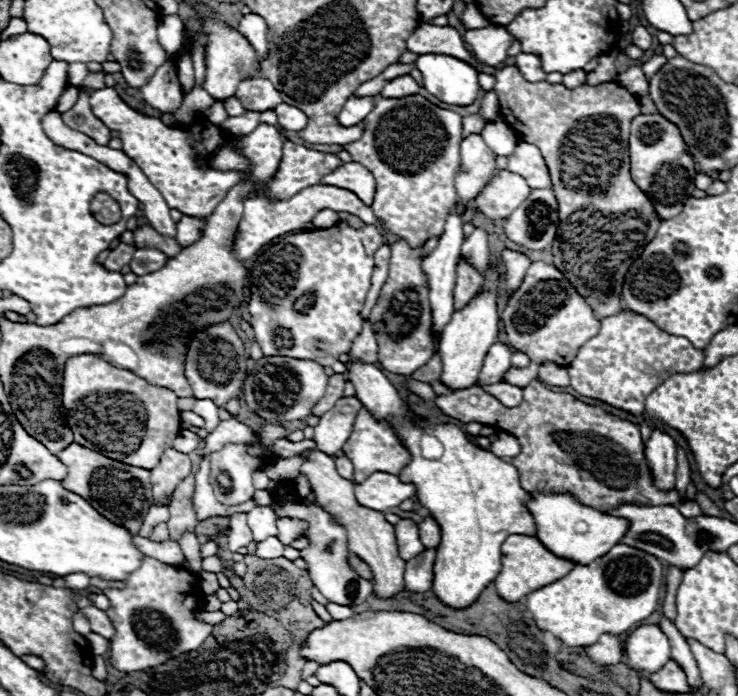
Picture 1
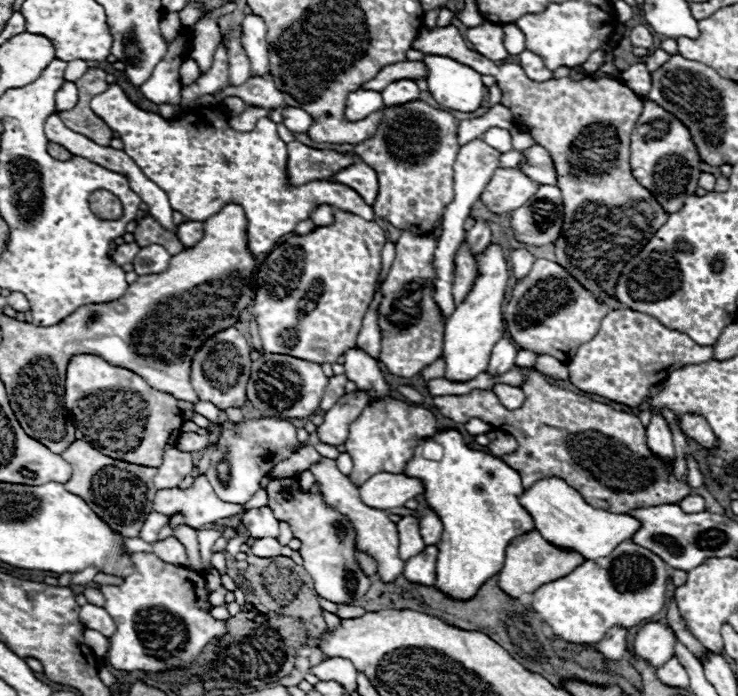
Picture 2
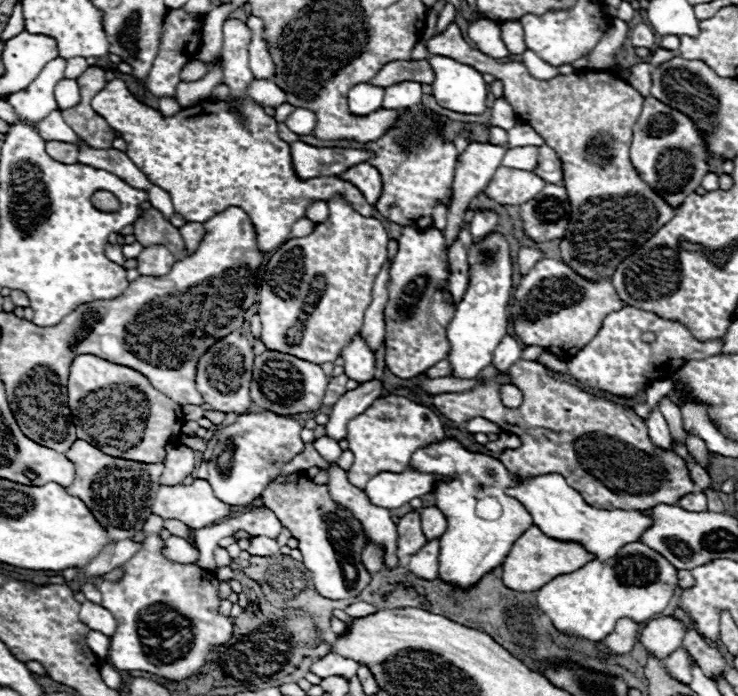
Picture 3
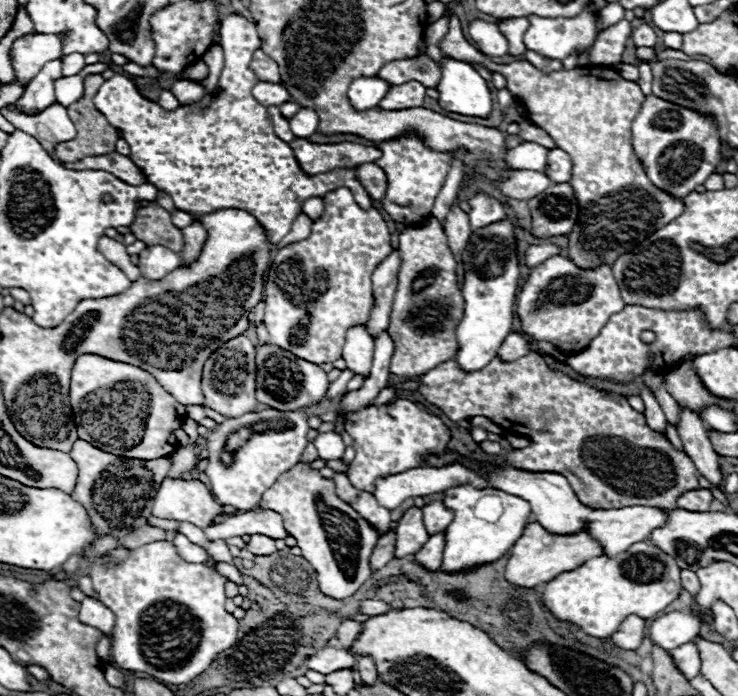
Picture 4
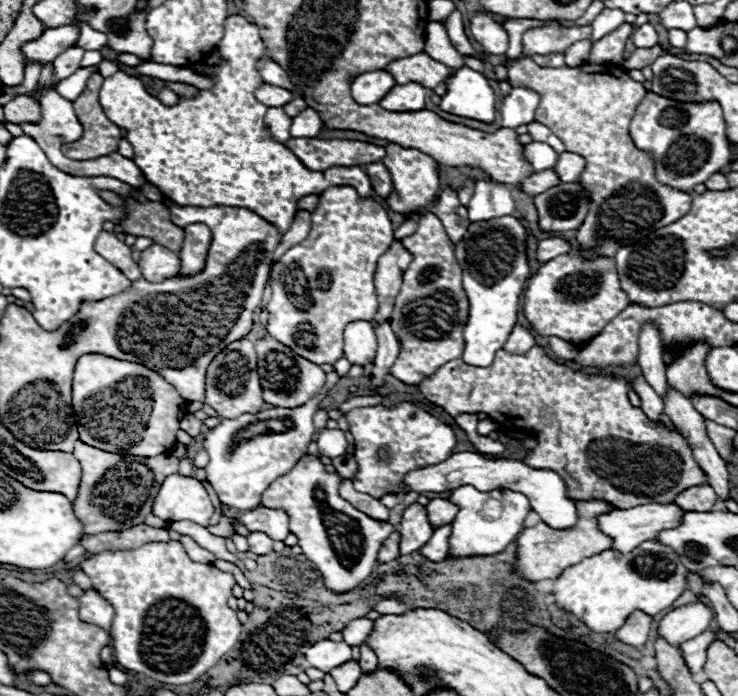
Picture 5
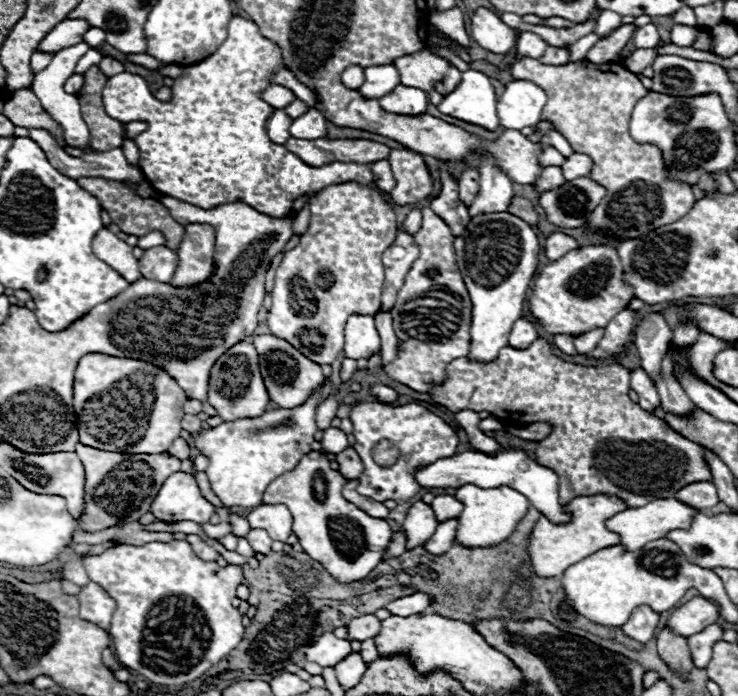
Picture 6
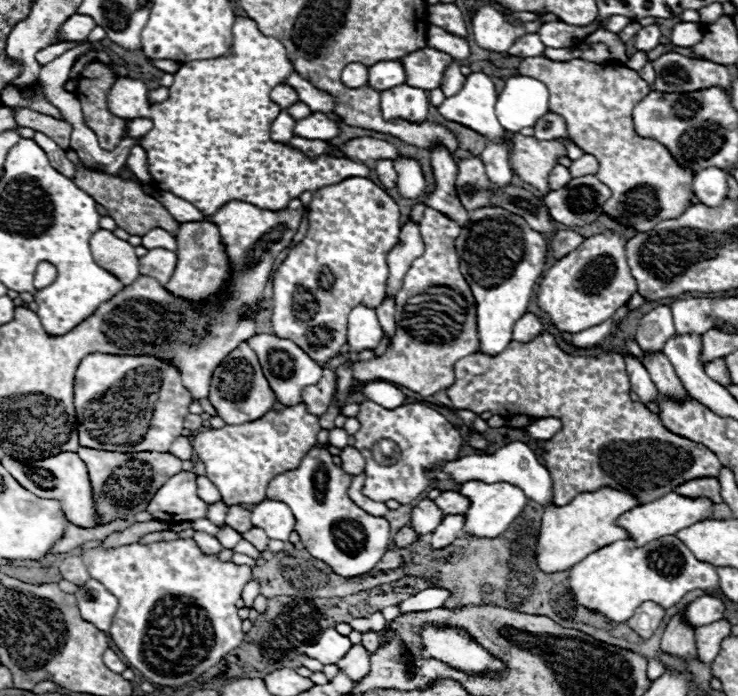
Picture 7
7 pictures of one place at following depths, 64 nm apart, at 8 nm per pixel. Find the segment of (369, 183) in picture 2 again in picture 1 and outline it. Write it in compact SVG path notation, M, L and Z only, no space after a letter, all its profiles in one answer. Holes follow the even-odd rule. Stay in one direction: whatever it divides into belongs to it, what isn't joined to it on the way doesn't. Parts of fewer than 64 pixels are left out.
M348 162L348 164L338 166L330 174L322 176L320 184L348 188L350 192L358 194L364 204L372 204L372 198L374 198L374 192L376 192L374 176L362 164L356 164L356 162Z

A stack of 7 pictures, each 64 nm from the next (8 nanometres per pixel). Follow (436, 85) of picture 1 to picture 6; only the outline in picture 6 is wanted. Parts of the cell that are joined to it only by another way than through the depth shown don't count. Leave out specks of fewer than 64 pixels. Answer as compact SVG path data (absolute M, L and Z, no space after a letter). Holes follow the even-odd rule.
M478 70L462 72L460 84L454 92L444 96L438 110L486 130L494 130L498 126L494 86L490 84L490 78Z

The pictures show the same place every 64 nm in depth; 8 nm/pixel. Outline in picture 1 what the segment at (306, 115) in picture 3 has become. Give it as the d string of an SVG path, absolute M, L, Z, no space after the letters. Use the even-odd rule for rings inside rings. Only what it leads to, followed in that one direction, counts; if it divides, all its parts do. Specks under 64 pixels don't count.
M286 102L278 104L278 106L274 108L274 112L276 112L276 116L278 116L278 126L282 126L284 130L294 130L294 132L298 132L298 130L302 130L302 128L306 126L306 122L308 122L306 114L304 114L300 108L294 108L294 106L286 104Z

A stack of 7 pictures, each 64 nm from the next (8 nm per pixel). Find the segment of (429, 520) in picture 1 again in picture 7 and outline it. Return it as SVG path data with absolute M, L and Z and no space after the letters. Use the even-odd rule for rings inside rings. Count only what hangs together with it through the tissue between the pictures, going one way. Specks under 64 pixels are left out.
M442 492L434 500L444 516L448 514L464 514L468 508L468 498L464 498L460 492Z

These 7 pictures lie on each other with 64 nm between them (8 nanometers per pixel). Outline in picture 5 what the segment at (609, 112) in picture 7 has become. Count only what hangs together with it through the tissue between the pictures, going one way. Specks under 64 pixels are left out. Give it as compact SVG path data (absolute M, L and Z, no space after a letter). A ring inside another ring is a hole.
M518 58L508 66L508 84L530 84L538 96L542 96L534 120L548 126L566 146L568 152L578 154L586 160L586 168L578 182L588 192L590 210L586 220L576 230L576 242L580 244L578 252L584 254L588 260L590 256L610 256L614 258L622 246L630 246L640 238L648 236L652 230L666 226L690 210L690 194L668 188L654 178L654 162L646 152L640 152L632 138L628 136L628 124L644 100L646 90L640 82L632 80L622 72L622 68L614 64L589 64L585 63L578 68L542 68L534 64L530 58Z

